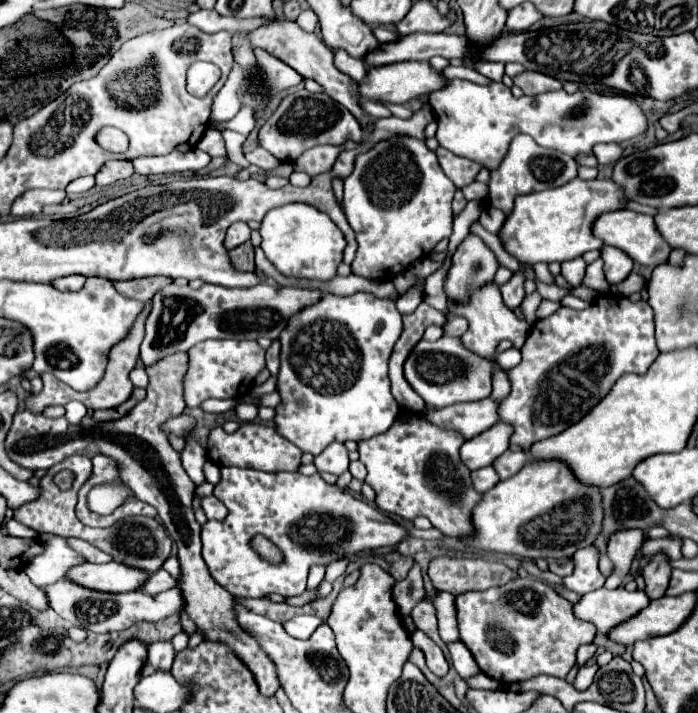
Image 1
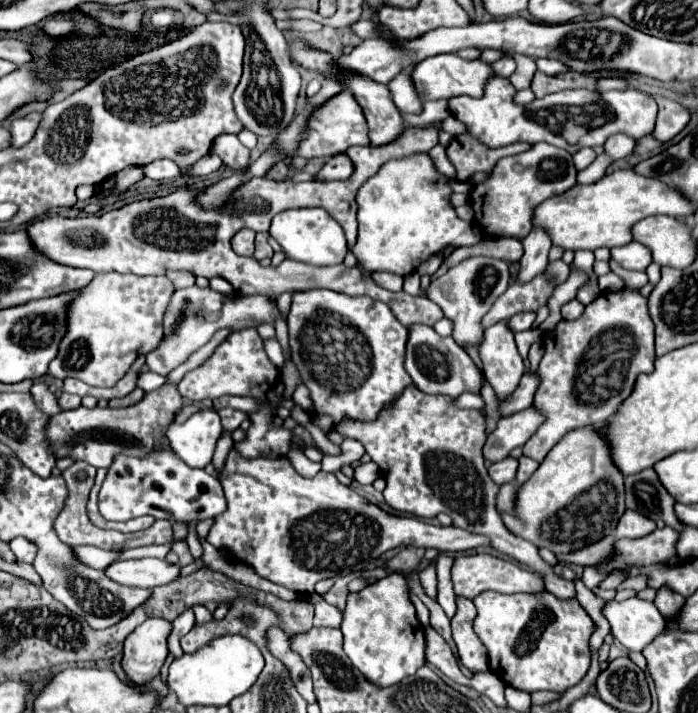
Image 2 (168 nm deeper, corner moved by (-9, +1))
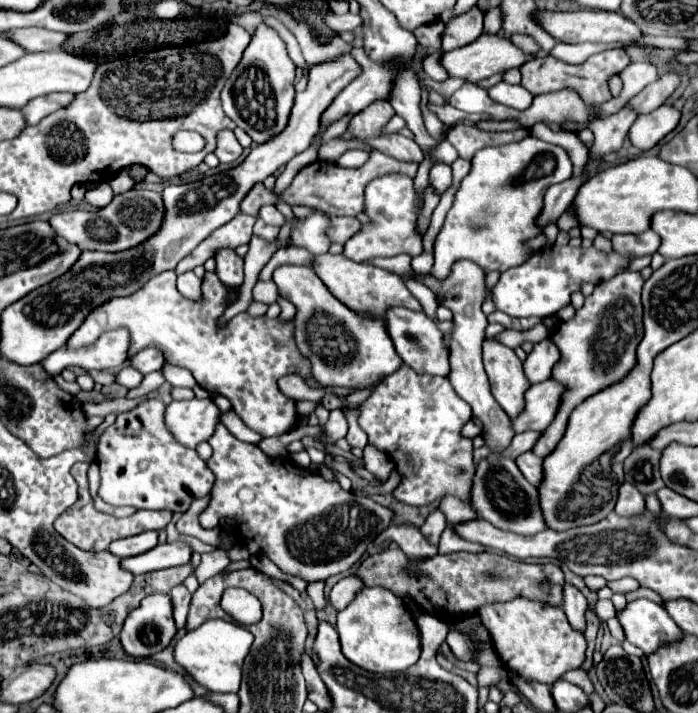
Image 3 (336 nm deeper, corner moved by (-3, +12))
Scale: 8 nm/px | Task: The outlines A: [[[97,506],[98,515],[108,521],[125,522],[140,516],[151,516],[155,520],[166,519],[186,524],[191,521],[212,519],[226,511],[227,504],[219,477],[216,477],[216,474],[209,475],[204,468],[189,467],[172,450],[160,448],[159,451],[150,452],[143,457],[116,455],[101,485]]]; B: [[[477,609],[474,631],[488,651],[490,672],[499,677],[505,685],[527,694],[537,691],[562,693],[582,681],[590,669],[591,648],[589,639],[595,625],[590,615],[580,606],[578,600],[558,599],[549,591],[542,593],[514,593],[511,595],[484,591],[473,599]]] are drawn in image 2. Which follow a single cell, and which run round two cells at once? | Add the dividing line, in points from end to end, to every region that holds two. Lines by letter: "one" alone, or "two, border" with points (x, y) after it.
A: one
B: one

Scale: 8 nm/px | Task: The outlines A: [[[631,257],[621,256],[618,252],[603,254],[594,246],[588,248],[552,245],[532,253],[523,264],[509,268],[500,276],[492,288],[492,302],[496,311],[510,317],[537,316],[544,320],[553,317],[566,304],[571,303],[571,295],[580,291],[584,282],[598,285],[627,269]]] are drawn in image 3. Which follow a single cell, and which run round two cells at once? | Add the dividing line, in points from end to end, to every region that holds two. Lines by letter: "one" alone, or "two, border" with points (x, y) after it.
A: one

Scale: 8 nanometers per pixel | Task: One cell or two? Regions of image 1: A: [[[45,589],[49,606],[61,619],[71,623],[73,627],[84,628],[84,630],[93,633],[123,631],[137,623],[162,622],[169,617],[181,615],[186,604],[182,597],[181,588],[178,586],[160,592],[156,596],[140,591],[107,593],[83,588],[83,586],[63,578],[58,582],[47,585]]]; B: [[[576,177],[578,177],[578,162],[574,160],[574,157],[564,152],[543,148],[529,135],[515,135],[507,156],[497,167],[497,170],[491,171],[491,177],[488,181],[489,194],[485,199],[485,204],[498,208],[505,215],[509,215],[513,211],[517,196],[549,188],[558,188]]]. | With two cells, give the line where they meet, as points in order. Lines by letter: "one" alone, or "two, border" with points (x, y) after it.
A: one
B: one

